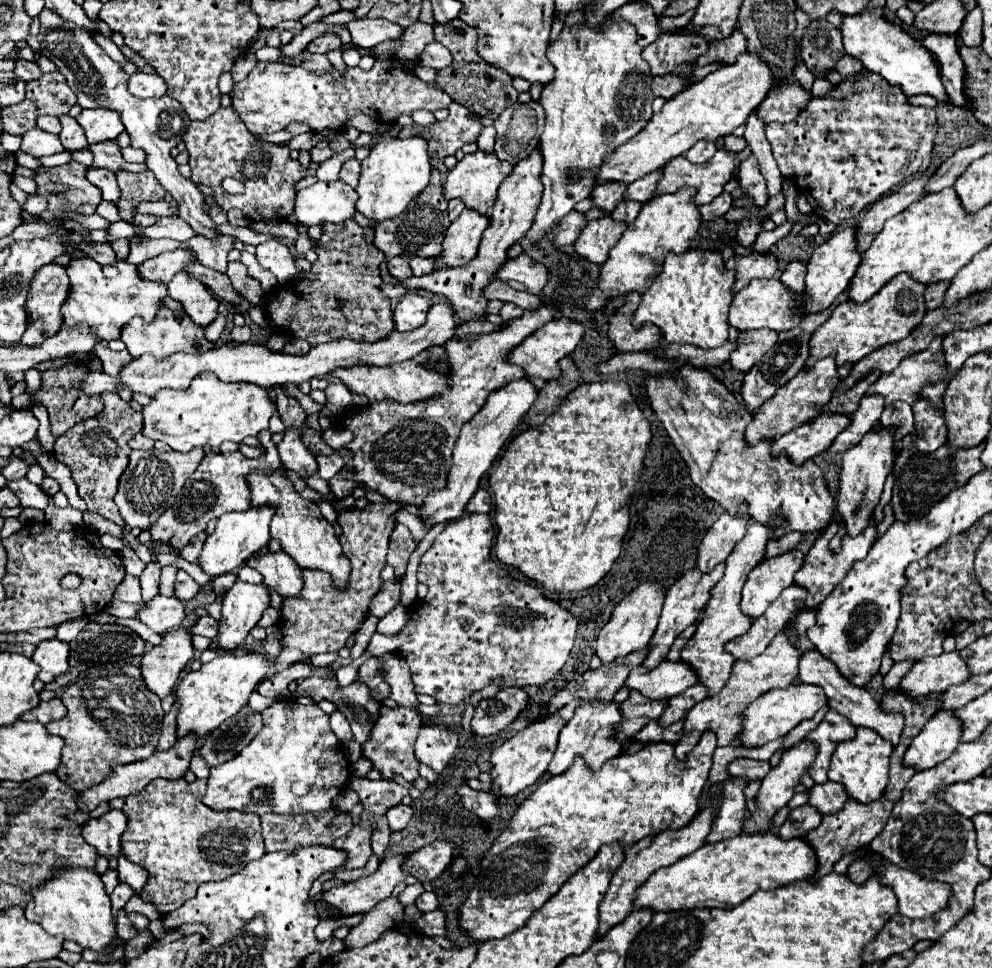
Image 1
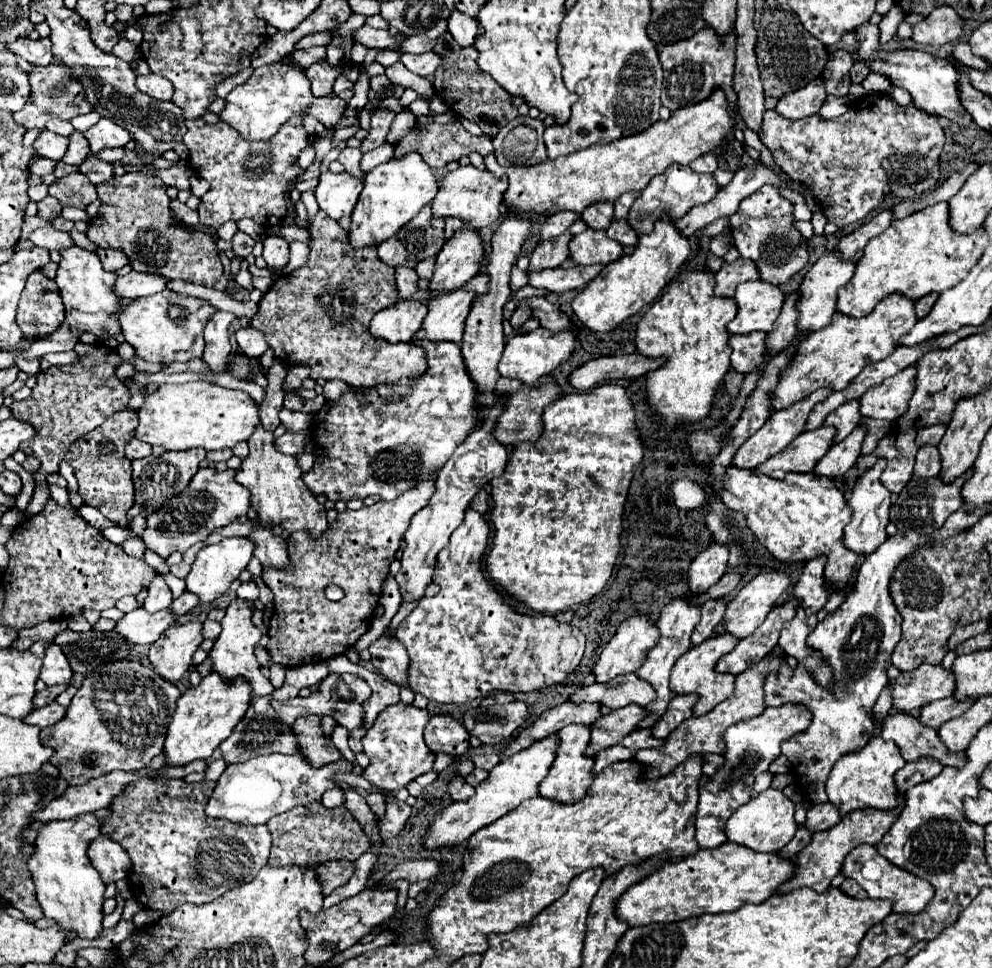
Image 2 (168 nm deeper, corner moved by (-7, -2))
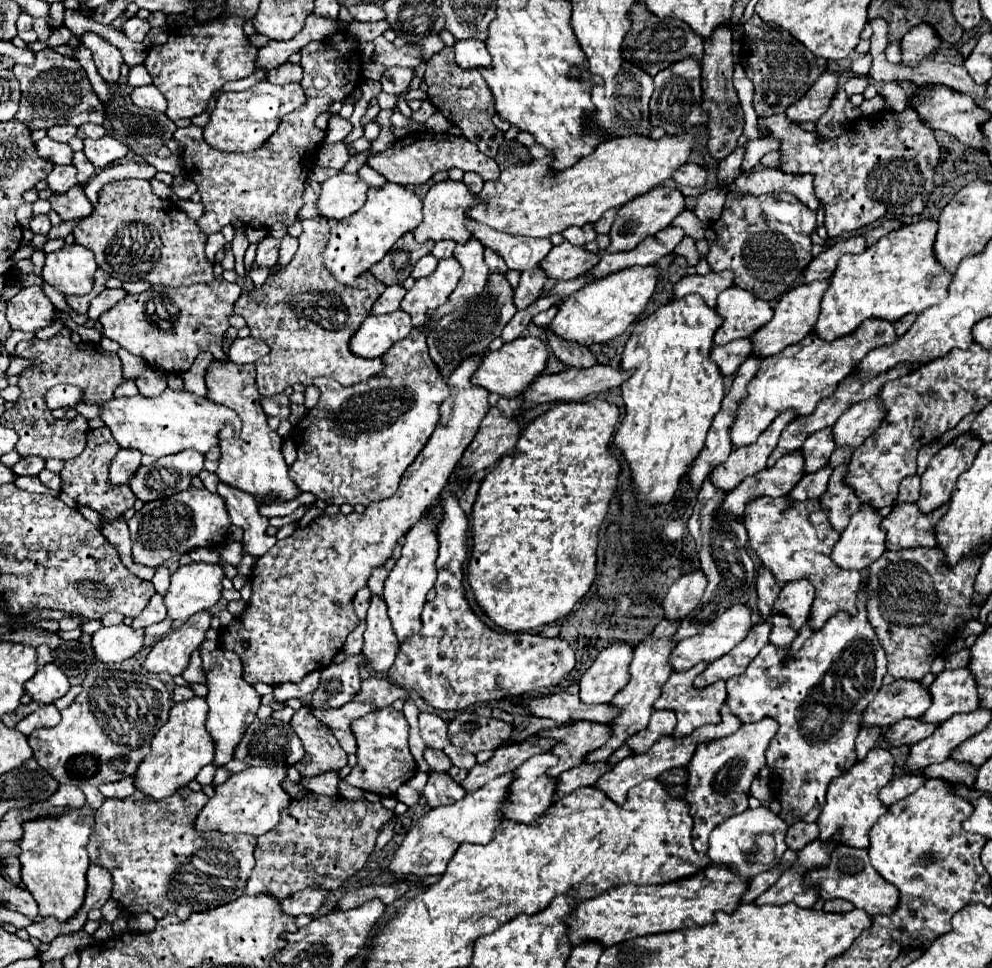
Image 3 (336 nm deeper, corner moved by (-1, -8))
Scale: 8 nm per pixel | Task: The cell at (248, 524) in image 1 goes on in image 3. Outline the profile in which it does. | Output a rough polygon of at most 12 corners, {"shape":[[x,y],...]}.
{"shape":[[189,563],[171,575],[167,615],[187,621],[211,609],[221,563]]}

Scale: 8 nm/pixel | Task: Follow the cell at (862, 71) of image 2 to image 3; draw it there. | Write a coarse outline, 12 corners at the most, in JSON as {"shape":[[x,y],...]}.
{"shape":[[863,75],[847,79],[843,89],[851,95],[863,93],[867,79]]}

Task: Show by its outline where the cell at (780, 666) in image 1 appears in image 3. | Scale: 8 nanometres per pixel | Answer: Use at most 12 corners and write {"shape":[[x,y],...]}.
{"shape":[[721,705],[717,725],[689,737],[661,737],[629,755],[595,783],[621,805],[647,777],[685,767],[699,743],[735,733],[741,719]]}

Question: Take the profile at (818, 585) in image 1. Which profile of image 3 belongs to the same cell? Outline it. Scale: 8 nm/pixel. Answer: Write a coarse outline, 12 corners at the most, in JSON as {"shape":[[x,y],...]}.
{"shape":[[807,579],[781,589],[773,611],[799,631],[809,619],[815,589]]}

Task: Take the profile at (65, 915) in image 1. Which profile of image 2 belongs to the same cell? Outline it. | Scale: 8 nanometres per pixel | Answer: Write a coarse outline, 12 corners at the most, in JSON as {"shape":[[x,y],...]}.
{"shape":[[95,815],[49,821],[29,859],[47,919],[95,939],[105,885]]}

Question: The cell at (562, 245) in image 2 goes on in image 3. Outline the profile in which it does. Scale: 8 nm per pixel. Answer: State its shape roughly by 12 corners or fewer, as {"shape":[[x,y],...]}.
{"shape":[[539,265],[523,271],[515,307],[529,307],[541,295],[547,273]]}

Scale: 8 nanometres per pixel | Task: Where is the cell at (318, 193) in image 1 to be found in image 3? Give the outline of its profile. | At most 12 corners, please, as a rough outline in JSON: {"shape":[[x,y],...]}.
{"shape":[[339,173],[321,183],[319,213],[345,219],[363,207],[369,185]]}

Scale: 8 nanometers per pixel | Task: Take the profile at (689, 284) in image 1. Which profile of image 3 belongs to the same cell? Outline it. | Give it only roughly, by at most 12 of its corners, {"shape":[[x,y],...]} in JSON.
{"shape":[[697,295],[635,325],[615,447],[669,503],[725,397]]}

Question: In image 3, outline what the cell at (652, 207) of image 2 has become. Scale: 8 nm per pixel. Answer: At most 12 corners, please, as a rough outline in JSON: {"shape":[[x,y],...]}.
{"shape":[[657,187],[619,209],[607,251],[629,251],[685,209],[685,195]]}

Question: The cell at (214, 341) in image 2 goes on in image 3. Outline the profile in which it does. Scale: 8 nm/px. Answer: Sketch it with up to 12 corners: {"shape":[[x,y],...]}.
{"shape":[[199,353],[185,371],[185,389],[207,395],[205,377],[213,363],[211,353]]}

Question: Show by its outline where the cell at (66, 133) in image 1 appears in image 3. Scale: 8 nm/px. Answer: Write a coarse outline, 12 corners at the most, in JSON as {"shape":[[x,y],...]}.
{"shape":[[55,165],[47,177],[57,193],[77,185],[75,165]]}

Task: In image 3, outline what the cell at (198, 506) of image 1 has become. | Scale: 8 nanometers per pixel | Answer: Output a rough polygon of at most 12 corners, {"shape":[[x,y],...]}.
{"shape":[[189,487],[145,503],[131,531],[135,563],[157,567],[221,547],[223,497]]}

